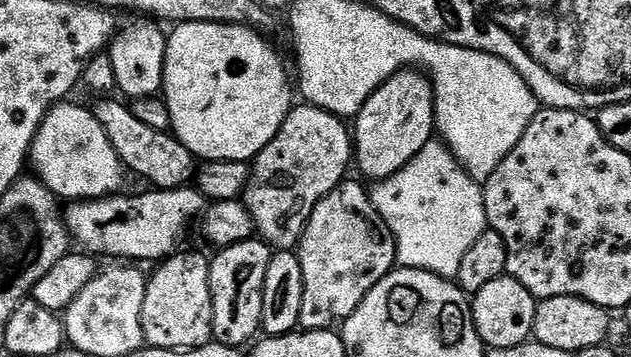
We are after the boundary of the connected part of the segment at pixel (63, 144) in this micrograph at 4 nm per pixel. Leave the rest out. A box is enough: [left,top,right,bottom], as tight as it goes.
[31,101,126,200]

